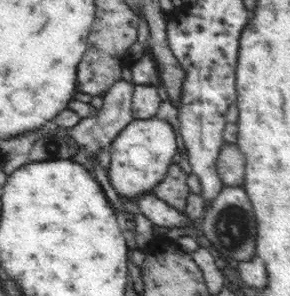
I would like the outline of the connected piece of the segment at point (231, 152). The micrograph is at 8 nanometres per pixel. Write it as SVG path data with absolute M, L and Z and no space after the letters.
M224 142L218 154L216 170L225 186L244 187L245 156L236 143Z

